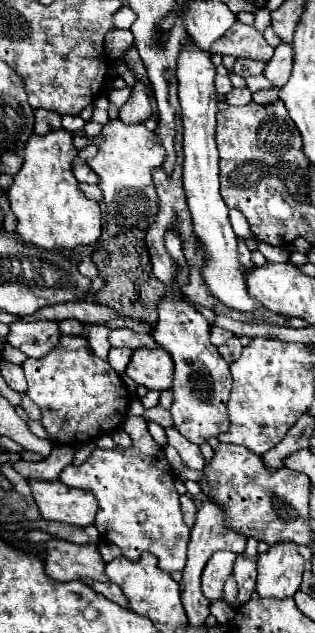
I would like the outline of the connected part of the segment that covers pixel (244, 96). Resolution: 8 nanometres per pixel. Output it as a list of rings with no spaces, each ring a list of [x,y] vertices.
[[[244,88],[244,90],[232,90],[228,96],[226,96],[226,102],[230,104],[230,106],[244,106],[244,104],[250,104],[252,102],[252,92],[248,90],[248,88]]]

